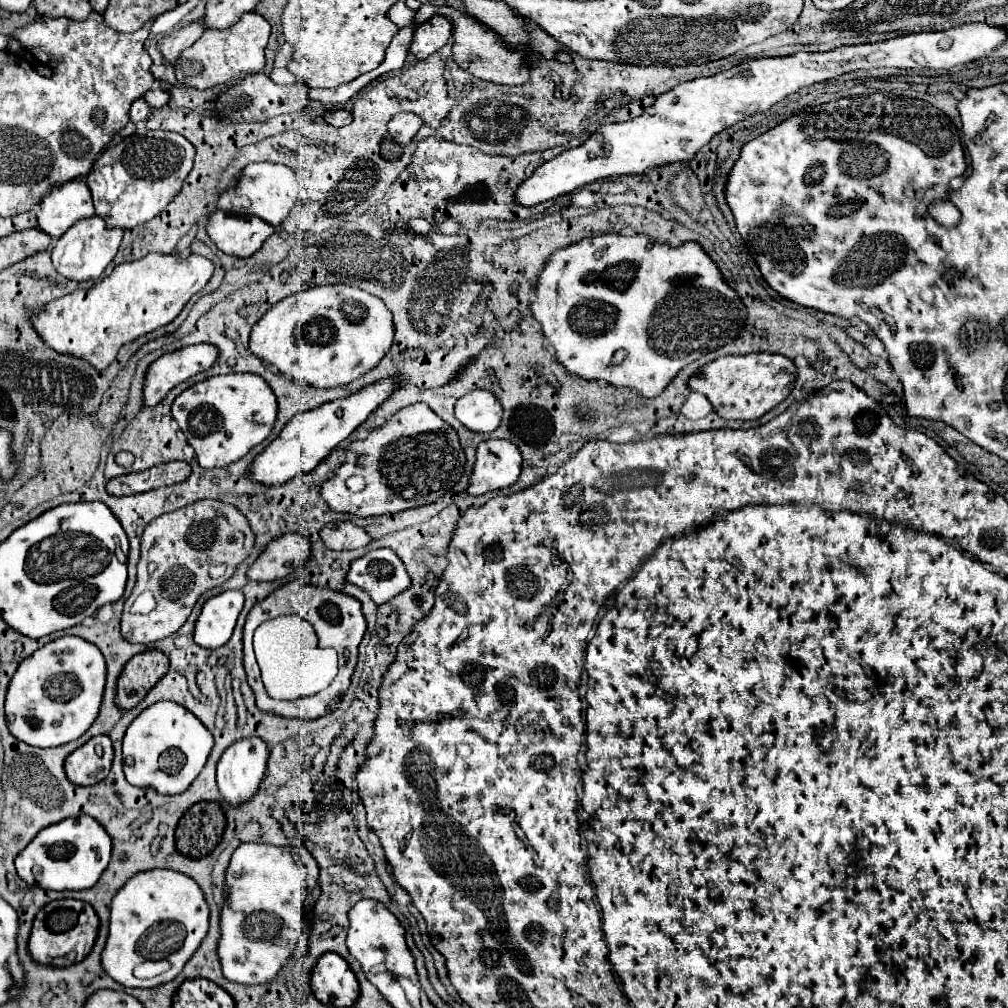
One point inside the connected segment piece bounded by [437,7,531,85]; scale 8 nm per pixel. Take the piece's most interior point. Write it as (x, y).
(480, 51)

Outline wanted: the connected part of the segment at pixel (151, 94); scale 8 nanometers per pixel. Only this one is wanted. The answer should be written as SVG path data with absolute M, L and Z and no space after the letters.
M153 87L153 89L149 89L149 91L145 93L145 101L147 101L153 109L161 109L163 105L169 103L169 93L167 93L165 89L161 89L161 87Z

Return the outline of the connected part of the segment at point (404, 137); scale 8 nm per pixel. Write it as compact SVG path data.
M397 113L393 115L393 119L389 121L389 137L401 145L407 145L415 133L419 131L419 127L423 125L423 121L419 119L419 115L415 113Z

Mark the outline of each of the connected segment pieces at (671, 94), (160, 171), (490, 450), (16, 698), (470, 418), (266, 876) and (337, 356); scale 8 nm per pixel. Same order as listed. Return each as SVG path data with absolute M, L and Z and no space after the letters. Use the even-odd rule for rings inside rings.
M959 25L947 31L909 33L903 35L903 39L925 41L877 41L865 45L845 45L833 51L799 51L789 57L765 57L739 63L713 77L683 81L659 95L655 103L643 111L643 115L623 123L601 125L579 147L567 149L555 159L537 167L535 173L515 189L515 203L533 207L543 201L567 195L577 187L583 187L597 179L647 173L649 169L667 163L685 163L693 159L693 155L719 131L735 125L737 121L753 117L755 113L767 111L769 107L803 87L833 81L839 75L857 69L951 69L955 65L963 65L991 53L1007 39L1007 33L1003 31L1003 27L993 25Z
M169 131L131 135L115 147L107 147L87 175L95 215L99 215L107 227L121 229L131 229L157 217L181 191L181 185L193 167L193 157L195 147L185 137Z
M503 439L481 441L475 455L473 473L469 477L467 493L483 495L487 491L497 491L511 487L521 473L521 453Z
M59 637L19 663L5 697L7 727L31 747L59 747L79 739L95 721L103 699L107 667L99 649L79 637Z
M471 391L455 403L455 417L475 433L493 433L503 417L497 397L487 391Z
M243 843L231 855L225 885L227 897L219 915L221 937L217 941L223 975L229 981L247 985L273 981L305 931L311 907L319 897L317 879L309 883L305 871L293 859L291 847Z
M325 285L293 293L273 305L265 313L265 317L253 325L249 349L255 357L275 367L285 377L293 377L311 387L331 389L347 385L353 379L365 375L369 369L373 369L389 351L393 343L393 333L395 329L391 321L391 311L375 295L367 295L365 291L349 285Z

